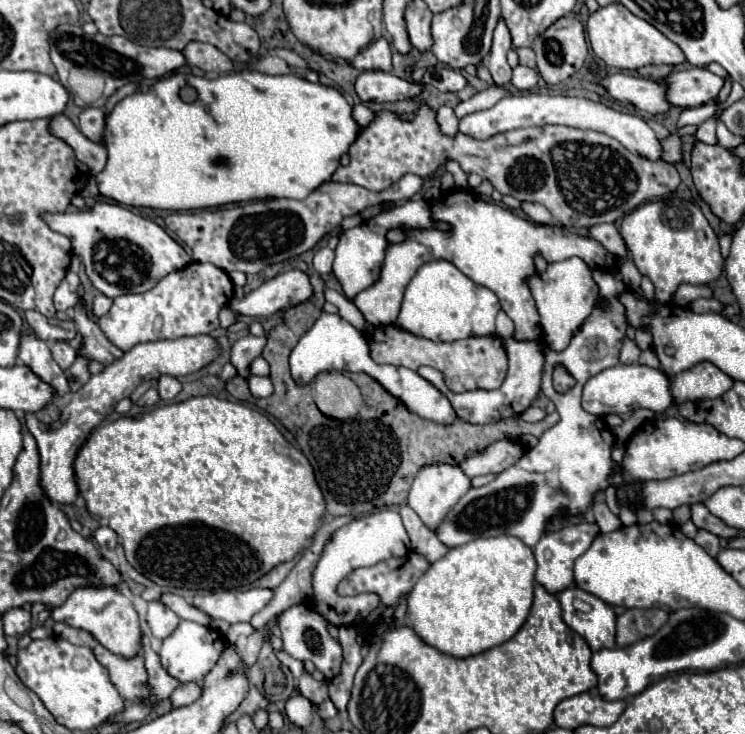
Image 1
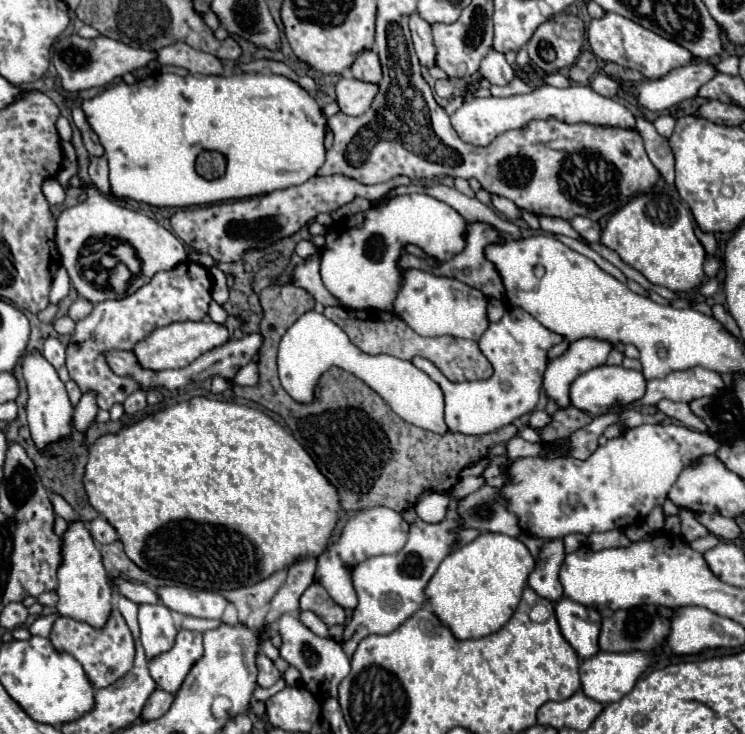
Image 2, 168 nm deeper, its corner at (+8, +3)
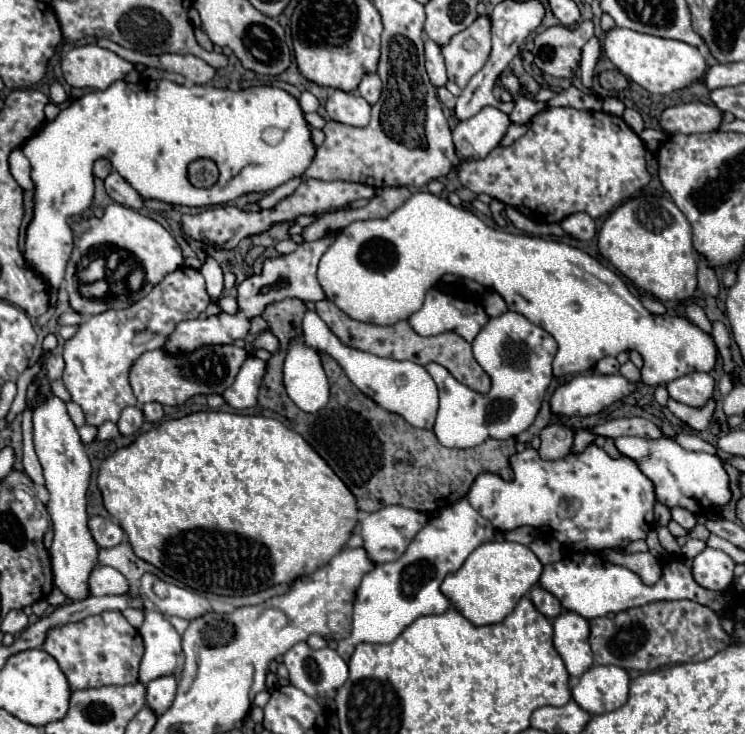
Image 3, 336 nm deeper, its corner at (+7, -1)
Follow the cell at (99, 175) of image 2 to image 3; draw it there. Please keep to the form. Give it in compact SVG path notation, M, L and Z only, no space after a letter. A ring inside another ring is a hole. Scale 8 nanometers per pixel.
M111 172L111 174L105 178L105 190L107 190L107 194L109 194L115 202L119 202L119 204L123 204L123 206L129 206L129 208L133 208L133 210L139 210L139 208L143 208L143 204L145 204L145 200L141 198L141 194L139 194L121 174L117 174L117 172Z

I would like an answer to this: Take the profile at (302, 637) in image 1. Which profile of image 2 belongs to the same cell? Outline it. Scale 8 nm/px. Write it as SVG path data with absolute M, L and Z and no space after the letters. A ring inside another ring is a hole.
M284 614L278 620L278 632L282 636L282 644L280 644L280 656L296 666L302 674L302 682L304 686L312 692L312 694L320 694L320 696L338 696L338 684L342 682L342 678L348 676L350 672L350 660L344 654L342 646L332 640L332 638L320 638L316 636L310 628L306 628L298 616L292 614Z

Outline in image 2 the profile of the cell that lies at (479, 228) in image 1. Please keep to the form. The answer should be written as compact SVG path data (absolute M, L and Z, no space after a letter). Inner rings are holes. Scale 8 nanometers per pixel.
M468 222L466 224L466 246L462 252L456 254L456 258L448 260L448 262L436 262L436 264L428 264L424 258L418 258L414 254L402 254L398 260L400 270L410 270L410 268L418 268L418 270L426 270L432 272L436 276L450 276L450 278L458 278L460 282L480 288L488 298L496 298L496 300L506 300L506 288L502 284L502 276L498 274L496 266L486 258L486 246L490 244L504 244L504 238L500 236L500 232L486 224L486 222Z

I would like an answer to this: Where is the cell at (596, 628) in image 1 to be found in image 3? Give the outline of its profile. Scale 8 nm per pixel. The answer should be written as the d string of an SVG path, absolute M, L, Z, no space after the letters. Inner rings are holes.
M563 612L553 620L553 646L571 678L579 678L593 664L593 652L589 648L589 624L575 612Z

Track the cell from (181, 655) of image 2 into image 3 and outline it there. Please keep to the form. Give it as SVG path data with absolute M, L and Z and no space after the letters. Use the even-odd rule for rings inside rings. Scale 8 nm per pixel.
M173 676L151 680L147 684L147 696L145 696L147 708L157 716L165 714L175 700L175 690L177 690L177 680Z

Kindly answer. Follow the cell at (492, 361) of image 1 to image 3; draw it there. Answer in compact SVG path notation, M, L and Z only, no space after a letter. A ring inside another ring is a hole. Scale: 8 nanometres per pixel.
M319 300L315 302L315 312L321 316L321 320L331 328L331 332L345 344L363 352L371 352L375 356L383 356L383 358L393 358L393 360L411 360L415 364L429 364L429 362L437 362L441 366L445 366L461 384L469 386L471 390L479 392L479 394L487 394L491 388L491 380L489 376L483 372L483 368L477 364L477 360L473 358L471 352L471 344L465 342L459 334L455 332L443 332L437 336L429 336L423 338L419 334L415 334L415 330L409 326L407 320L401 320L393 326L373 326L373 324L365 324L365 322L357 322L351 320L345 312L341 312L331 300Z

